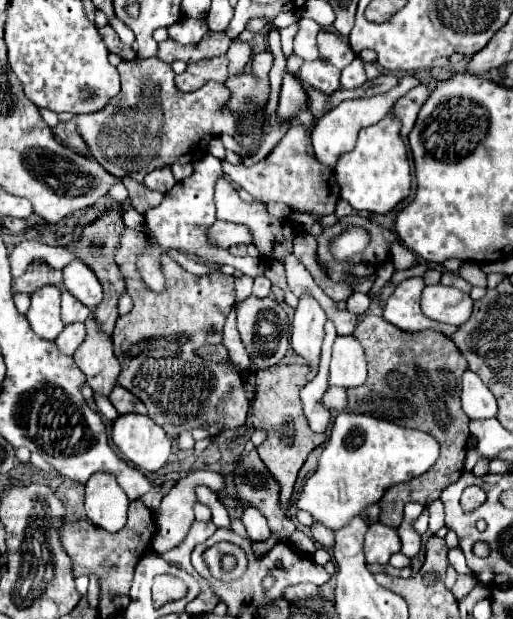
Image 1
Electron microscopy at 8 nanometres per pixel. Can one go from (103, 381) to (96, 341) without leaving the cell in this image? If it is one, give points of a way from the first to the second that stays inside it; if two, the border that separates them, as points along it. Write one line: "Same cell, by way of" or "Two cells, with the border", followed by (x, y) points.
Same cell, by way of (106, 377)

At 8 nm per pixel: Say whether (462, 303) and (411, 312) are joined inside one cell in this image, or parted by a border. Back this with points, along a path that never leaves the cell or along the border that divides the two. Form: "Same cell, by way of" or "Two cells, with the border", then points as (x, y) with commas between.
Two cells, with the border (426, 286), (423, 289), (420, 298), (420, 306), (422, 312), (427, 317), (429, 317), (429, 319), (434, 319), (439, 323), (454, 325), (456, 328)

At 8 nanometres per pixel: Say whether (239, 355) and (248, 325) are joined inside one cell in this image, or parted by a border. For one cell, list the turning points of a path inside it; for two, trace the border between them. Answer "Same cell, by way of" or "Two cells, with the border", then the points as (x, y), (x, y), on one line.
Two cells, with the border (236, 306), (237, 329), (239, 330), (241, 341), (243, 342), (243, 345), (245, 346), (247, 353), (249, 354), (249, 359), (251, 359), (251, 367)

